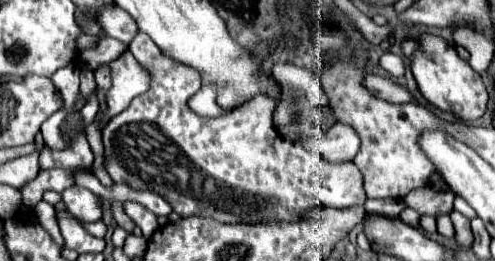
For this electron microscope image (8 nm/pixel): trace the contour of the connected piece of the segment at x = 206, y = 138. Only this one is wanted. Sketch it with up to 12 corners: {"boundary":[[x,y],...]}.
{"boundary":[[138,30],[154,82],[102,128],[116,184],[180,216],[298,222],[366,202],[286,142],[270,98],[188,110],[196,70]]}

